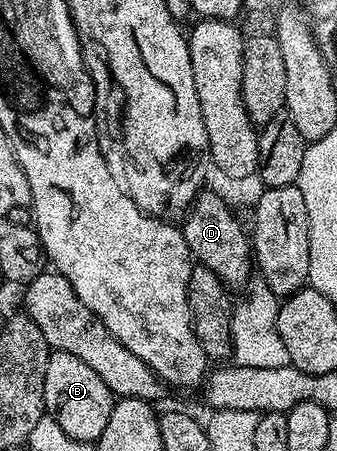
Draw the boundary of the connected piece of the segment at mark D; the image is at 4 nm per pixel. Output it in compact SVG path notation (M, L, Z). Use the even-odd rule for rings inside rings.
M202 191L192 201L188 212L182 218L182 232L186 239L186 247L199 264L210 267L210 271L214 271L214 275L218 275L218 279L224 282L225 286L244 287L253 276L254 258L245 226L244 229L240 226L240 221L235 215L237 214L234 209L218 195Z

